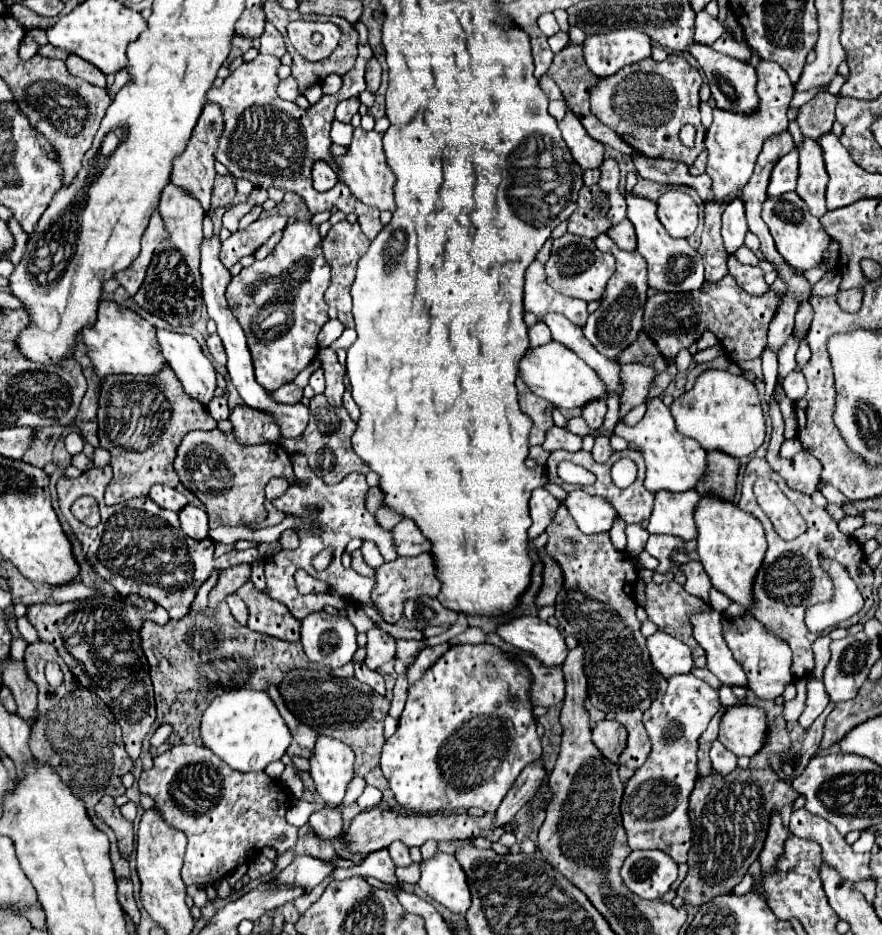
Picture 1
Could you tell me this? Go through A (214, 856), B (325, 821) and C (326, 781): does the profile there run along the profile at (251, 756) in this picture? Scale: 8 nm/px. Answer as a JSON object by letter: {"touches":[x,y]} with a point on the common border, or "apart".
{"A":{"touches":[227,764]},"B":"apart","C":"apart"}

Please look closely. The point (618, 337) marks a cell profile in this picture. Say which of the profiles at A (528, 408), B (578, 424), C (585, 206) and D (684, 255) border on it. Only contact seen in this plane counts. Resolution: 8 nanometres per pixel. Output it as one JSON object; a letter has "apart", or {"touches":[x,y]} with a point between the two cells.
{"A":"apart","B":"apart","C":{"touches":[599,233]},"D":{"touches":[646,266]}}

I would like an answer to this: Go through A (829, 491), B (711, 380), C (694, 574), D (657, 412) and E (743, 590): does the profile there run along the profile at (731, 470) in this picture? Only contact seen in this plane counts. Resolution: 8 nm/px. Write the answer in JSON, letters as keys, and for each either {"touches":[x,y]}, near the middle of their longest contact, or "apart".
{"A":"apart","B":{"touches":[724,452]},"C":"apart","D":{"touches":[705,470]},"E":{"touches":[717,497]}}

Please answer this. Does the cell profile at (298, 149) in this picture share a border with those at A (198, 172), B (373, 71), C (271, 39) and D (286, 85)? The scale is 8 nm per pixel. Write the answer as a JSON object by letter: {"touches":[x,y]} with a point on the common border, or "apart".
{"A":{"touches":[223,125]},"B":{"touches":[364,73]},"C":{"touches":[270,54]},"D":{"touches":[282,97]}}

